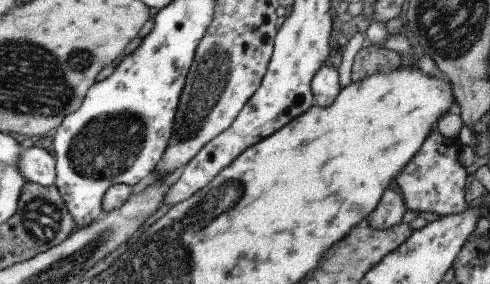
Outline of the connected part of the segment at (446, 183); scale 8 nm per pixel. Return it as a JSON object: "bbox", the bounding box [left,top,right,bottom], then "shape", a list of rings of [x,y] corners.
{"bbox":[395,127,467,217],"shape":[[[431,127],[429,135],[425,137],[415,157],[411,157],[411,161],[395,177],[395,185],[401,189],[405,209],[431,217],[447,216],[465,211],[467,204],[464,199],[464,191],[467,186],[467,175],[459,161],[459,145],[457,137],[453,139],[441,137],[439,131]]]}

